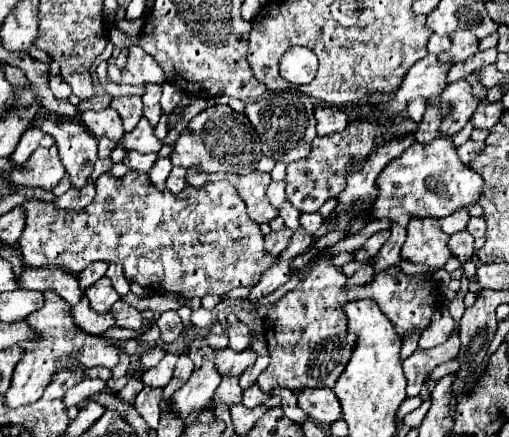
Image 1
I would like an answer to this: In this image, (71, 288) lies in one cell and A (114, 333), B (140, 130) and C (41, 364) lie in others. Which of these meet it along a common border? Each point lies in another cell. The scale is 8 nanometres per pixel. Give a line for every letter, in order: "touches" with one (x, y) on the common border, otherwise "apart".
A: apart
B: apart
C: touches (58, 295)

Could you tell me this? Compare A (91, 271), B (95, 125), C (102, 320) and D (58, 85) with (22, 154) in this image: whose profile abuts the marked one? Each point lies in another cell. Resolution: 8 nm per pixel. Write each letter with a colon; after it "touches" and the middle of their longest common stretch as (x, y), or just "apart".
A: apart
B: apart
C: apart
D: apart

